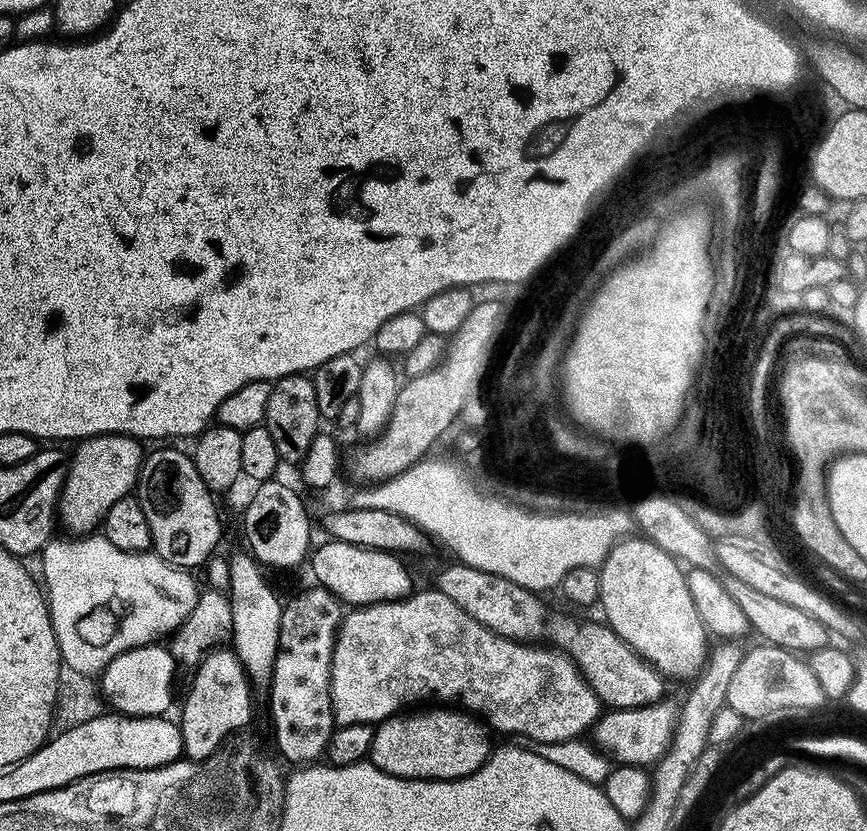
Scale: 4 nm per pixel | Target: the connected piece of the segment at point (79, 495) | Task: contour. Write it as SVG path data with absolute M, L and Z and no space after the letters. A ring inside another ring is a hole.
M122 434L92 436L79 441L75 448L64 489L60 492L58 524L61 529L72 532L68 534L88 534L101 527L104 516L118 498L129 495L137 487L146 448L136 437Z

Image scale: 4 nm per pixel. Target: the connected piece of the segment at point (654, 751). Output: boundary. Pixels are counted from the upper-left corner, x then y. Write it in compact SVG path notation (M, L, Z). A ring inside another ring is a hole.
M669 702L641 708L614 708L605 711L591 729L590 736L597 748L617 765L647 769L664 757L676 733L677 705ZM593 736L593 737L592 737ZM616 759L616 760L615 760Z

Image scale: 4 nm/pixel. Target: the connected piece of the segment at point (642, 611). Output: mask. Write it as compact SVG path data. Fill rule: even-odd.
M625 538L620 541L619 544L610 550L610 554L604 563L599 565L598 571L600 573L600 598L598 601L599 607L604 607L603 619L606 621L609 628L613 628L620 637L630 645L630 647L636 651L640 656L643 656L645 660L650 664L656 665L656 669L660 671L665 677L671 678L671 676L677 676L678 679L684 680L695 677L697 673L705 667L706 657L710 651L709 633L706 631L704 623L698 618L698 610L694 610L694 601L690 598L690 590L686 586L686 572L683 567L674 559L670 554L666 554L657 544L653 544L651 540L647 538L639 538L640 540L632 540L633 538Z

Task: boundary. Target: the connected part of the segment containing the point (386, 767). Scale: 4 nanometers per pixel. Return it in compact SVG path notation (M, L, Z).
M428 706L425 712L408 710L403 714L390 716L375 725L372 733L370 762L378 770L391 776L407 780L461 780L474 774L488 761L494 751L494 743L488 735L489 729L475 715L452 706Z

